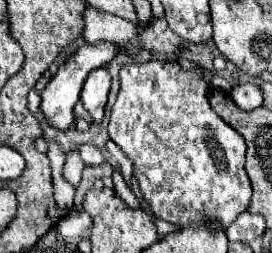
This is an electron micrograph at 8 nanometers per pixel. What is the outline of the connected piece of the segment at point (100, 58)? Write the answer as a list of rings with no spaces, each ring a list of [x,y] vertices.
[[[83,44],[83,46],[77,48],[75,54],[71,54],[65,60],[65,64],[59,66],[57,74],[49,80],[47,88],[41,92],[41,110],[43,110],[47,122],[53,128],[57,128],[57,130],[69,130],[69,126],[73,124],[73,106],[79,102],[79,94],[81,94],[85,78],[95,68],[109,66],[109,62],[115,56],[119,56],[119,54],[121,52],[117,52],[117,48],[113,48],[113,44]]]

